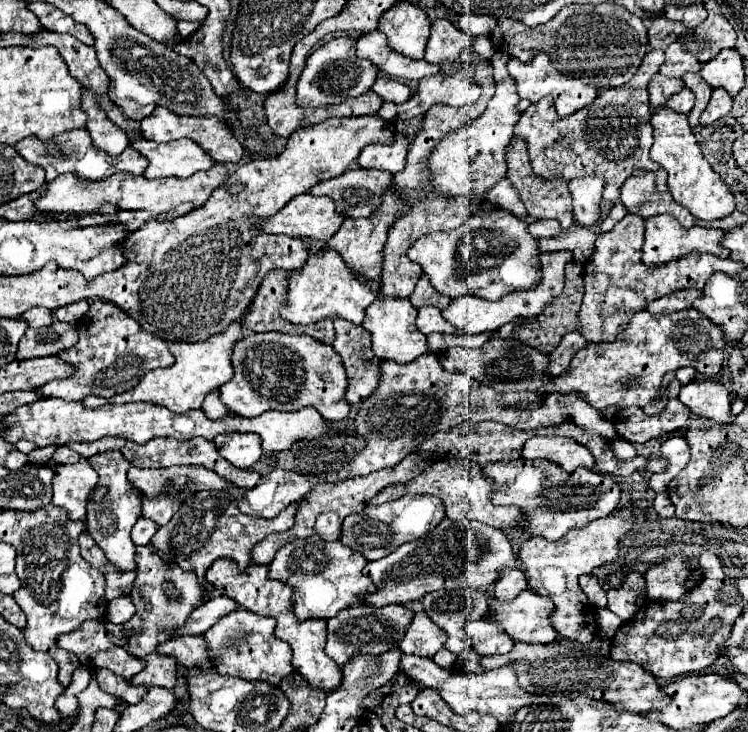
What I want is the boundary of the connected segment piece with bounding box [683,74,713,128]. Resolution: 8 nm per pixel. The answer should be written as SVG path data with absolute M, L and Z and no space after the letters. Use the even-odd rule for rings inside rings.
M685 74L683 82L685 82L685 86L687 86L689 90L695 92L695 106L693 106L693 110L689 112L689 124L691 124L691 128L695 128L695 126L699 124L701 112L703 112L705 106L709 104L709 98L711 98L711 92L713 92L713 90L711 90L711 86L709 86L701 76L697 76L697 74Z

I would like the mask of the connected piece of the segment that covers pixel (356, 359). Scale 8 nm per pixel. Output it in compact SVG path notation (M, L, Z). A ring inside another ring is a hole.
M335 320L335 344L333 348L343 360L347 370L349 388L347 402L357 404L365 400L379 382L379 360L371 350L371 338L363 326L351 326L351 322Z

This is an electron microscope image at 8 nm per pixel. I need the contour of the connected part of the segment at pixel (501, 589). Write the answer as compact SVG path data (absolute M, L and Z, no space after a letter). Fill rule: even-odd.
M505 568L501 570L501 578L497 578L495 582L495 598L501 602L509 602L513 598L517 598L519 592L523 592L527 588L525 576L519 568Z

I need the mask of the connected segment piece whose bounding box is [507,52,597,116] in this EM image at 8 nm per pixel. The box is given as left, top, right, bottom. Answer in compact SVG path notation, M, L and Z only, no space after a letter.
M537 52L533 56L533 60L527 62L527 64L511 58L509 64L507 64L507 68L509 68L509 74L513 76L513 80L517 82L517 88L519 88L519 96L521 98L527 98L531 102L537 102L543 96L551 96L555 100L555 108L557 108L557 114L559 116L575 114L577 110L589 106L597 98L597 88L595 86L583 84L581 80L569 78L569 76L561 74L559 70L555 70L555 66L551 64L551 60L549 60L549 56L545 52Z

